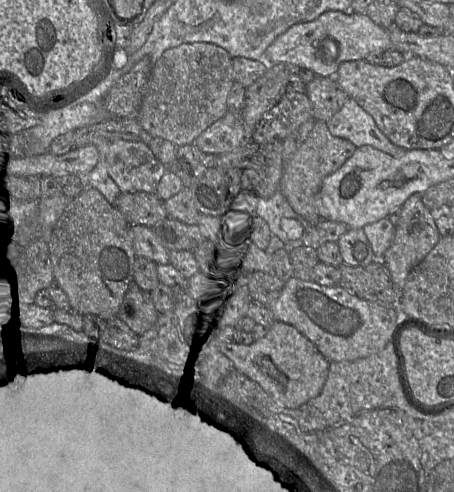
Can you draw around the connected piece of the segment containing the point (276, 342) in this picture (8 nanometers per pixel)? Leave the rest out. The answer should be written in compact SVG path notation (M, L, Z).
M274 321L265 337L251 345L228 344L220 341L220 351L228 357L235 369L257 382L273 399L287 408L298 408L318 396L326 382L330 361L294 326Z

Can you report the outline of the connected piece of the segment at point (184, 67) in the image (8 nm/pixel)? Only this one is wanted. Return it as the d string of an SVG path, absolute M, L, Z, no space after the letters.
M207 42L183 43L169 48L155 63L151 63L150 76L136 119L153 137L166 139L176 146L193 144L204 130L226 115L227 98L234 83L232 56L224 48Z

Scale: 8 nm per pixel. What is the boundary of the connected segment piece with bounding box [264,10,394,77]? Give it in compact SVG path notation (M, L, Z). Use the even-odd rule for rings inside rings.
M331 10L311 22L291 26L266 49L264 60L268 64L283 63L291 67L308 68L317 76L334 77L343 62L364 60L371 53L391 49L394 48L388 30L374 23L366 13ZM326 39L337 43L338 55L335 59L327 59L322 51L322 42Z

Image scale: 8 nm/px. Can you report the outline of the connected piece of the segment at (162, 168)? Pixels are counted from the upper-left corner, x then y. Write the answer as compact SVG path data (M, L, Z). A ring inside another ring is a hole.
M116 139L110 142L106 165L109 176L117 184L121 193L156 193L158 183L167 171L167 166L163 165L154 156L145 143L122 139Z

